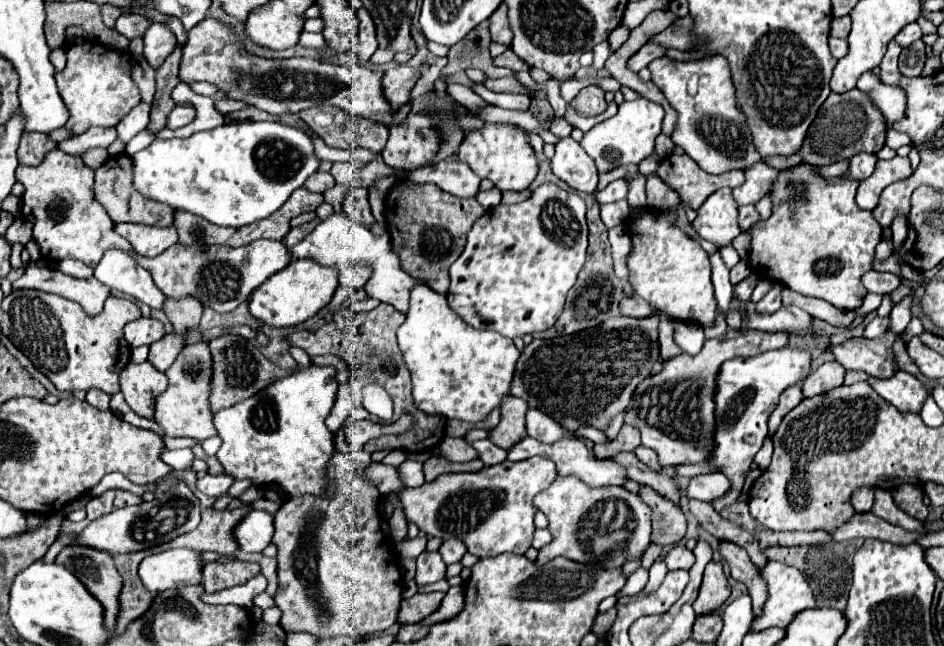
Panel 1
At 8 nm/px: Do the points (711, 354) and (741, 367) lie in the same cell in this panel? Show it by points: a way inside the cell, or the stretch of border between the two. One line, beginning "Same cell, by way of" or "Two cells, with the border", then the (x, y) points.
Two cells, with the border (713, 398), (717, 373), (724, 362), (736, 358), (751, 358), (758, 352), (764, 353), (770, 350), (777, 350)

